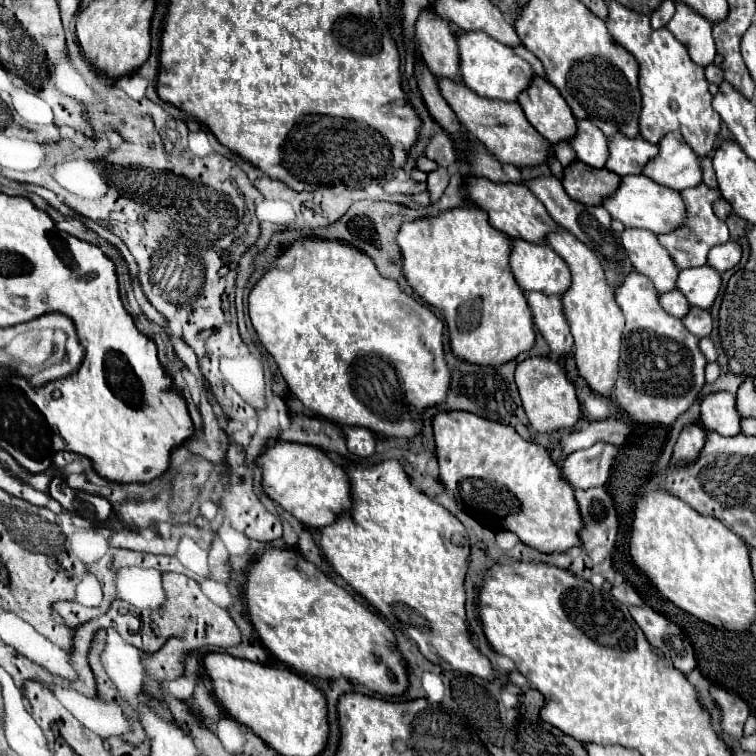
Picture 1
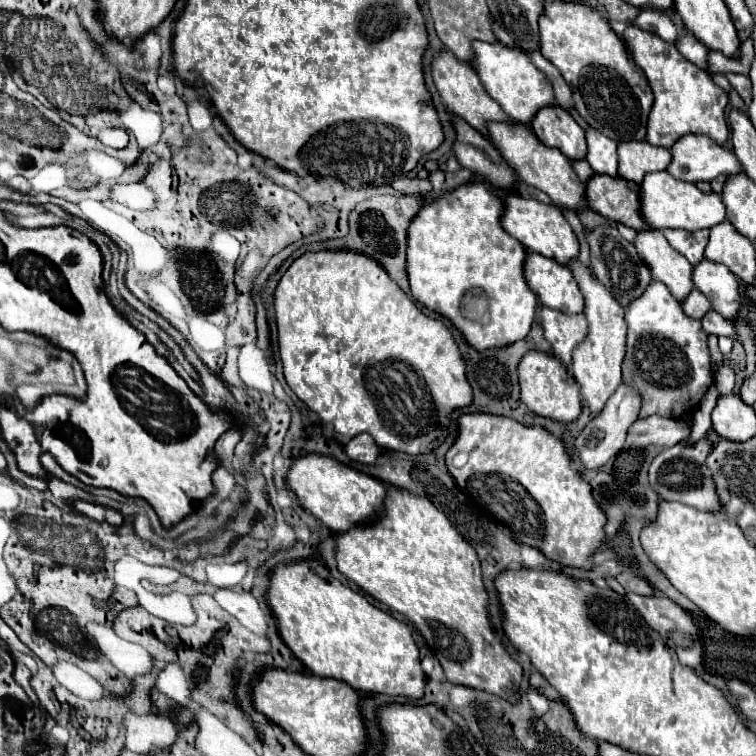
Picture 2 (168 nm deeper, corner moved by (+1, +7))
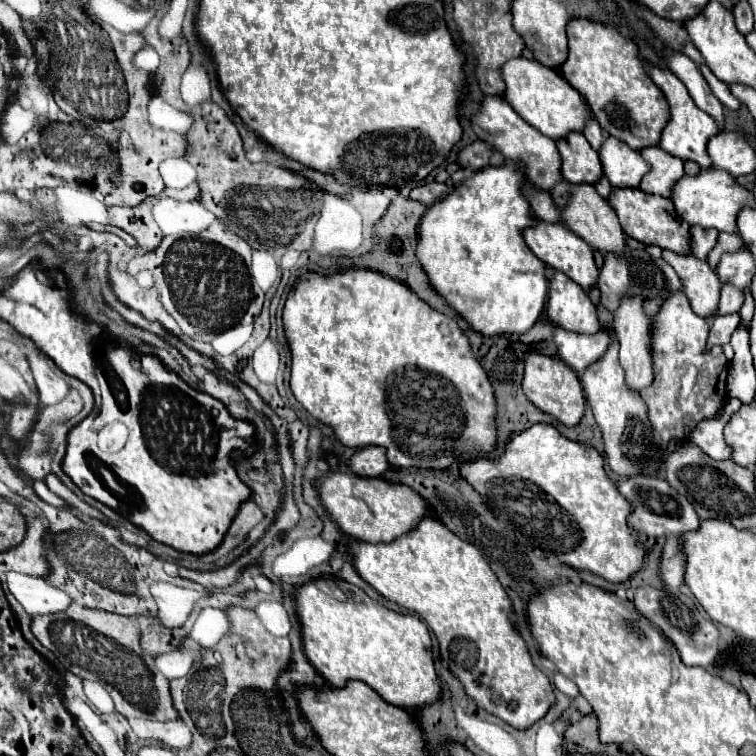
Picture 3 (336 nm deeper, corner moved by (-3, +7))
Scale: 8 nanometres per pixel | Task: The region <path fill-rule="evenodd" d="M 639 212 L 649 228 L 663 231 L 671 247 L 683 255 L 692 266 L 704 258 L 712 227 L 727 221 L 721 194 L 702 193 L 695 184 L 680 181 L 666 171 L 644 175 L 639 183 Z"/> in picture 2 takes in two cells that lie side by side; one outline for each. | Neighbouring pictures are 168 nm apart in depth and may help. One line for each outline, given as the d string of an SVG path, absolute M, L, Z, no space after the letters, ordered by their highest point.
M666 171L644 175L639 183L639 212L649 228L685 231L709 230L727 221L727 212L721 194L702 193L695 184L680 181Z
M670 229L663 232L671 247L683 255L692 266L697 265L704 258L706 244L708 244L710 230L685 231Z

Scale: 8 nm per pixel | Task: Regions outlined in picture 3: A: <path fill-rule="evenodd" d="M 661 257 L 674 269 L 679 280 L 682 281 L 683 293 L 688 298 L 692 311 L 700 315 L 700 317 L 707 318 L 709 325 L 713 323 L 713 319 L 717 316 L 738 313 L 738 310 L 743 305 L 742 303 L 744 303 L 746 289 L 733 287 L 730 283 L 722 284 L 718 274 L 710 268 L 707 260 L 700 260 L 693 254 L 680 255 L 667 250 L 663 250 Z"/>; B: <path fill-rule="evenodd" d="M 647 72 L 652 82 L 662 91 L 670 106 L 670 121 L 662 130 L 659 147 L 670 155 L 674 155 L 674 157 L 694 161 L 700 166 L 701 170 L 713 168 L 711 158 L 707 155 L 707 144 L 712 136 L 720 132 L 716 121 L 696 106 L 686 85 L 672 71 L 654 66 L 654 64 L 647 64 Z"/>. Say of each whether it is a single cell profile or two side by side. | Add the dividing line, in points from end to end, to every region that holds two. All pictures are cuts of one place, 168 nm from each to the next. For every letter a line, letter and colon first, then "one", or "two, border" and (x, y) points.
A: two, border (722, 284), (717, 310), (713, 315), (706, 317)
B: one

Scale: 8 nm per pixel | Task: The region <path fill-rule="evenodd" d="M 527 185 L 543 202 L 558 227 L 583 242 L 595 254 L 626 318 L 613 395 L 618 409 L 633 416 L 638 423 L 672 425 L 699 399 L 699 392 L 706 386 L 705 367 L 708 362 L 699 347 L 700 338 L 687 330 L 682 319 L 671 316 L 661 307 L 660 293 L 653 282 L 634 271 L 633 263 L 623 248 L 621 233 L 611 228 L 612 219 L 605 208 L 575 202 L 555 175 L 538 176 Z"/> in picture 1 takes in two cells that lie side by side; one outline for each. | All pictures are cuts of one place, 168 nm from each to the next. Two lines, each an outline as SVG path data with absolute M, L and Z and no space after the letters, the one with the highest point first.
M555 175L538 176L527 185L531 192L537 195L537 199L543 202L558 227L563 228L568 234L572 234L574 238L592 250L599 260L600 266L603 266L607 284L612 290L617 291L626 281L627 276L634 272L634 268L627 251L623 248L621 233L611 228L612 219L609 212L602 206L585 206L583 203L575 202L565 192L562 182Z
M631 272L622 286L614 291L614 295L626 318L614 401L623 414L633 416L638 423L672 425L699 399L699 392L706 386L705 367L708 362L699 347L700 338L687 330L682 319L671 316L661 307L660 293L653 282L643 274Z

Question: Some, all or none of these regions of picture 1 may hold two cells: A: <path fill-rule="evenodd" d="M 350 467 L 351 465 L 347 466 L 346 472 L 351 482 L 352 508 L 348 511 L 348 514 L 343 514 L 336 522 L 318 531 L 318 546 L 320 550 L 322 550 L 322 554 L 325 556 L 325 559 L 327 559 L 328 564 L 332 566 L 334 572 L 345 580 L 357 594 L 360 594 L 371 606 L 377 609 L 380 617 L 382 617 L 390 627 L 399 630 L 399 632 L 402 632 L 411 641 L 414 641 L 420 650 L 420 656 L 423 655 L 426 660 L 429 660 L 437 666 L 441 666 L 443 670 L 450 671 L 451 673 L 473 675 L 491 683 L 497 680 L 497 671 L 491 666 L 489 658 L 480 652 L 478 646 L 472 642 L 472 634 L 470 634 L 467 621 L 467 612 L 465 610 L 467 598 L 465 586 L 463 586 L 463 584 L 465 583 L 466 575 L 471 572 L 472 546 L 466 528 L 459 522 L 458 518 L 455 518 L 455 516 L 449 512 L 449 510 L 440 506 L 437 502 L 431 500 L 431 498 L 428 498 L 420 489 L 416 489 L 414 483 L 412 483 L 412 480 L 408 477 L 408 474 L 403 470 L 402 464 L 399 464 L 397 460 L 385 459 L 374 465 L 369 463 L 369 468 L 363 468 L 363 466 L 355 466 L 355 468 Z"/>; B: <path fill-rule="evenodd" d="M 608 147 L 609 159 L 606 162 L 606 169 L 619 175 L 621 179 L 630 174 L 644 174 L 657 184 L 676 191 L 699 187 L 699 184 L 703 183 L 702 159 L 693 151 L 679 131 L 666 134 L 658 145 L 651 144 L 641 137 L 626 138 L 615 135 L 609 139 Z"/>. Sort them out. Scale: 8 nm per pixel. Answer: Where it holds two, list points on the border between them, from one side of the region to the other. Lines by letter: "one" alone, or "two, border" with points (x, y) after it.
A: one
B: two, border (658, 144), (658, 152), (644, 167), (643, 173)

